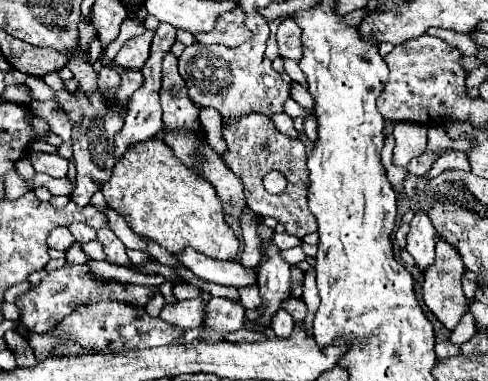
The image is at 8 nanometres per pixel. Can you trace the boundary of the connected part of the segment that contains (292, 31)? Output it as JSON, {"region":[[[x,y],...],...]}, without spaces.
{"region":[[[288,18],[278,26],[276,32],[276,40],[278,40],[278,48],[280,48],[280,56],[290,58],[290,60],[300,60],[302,58],[302,42],[300,42],[300,34],[302,30],[298,30],[298,24]]]}

